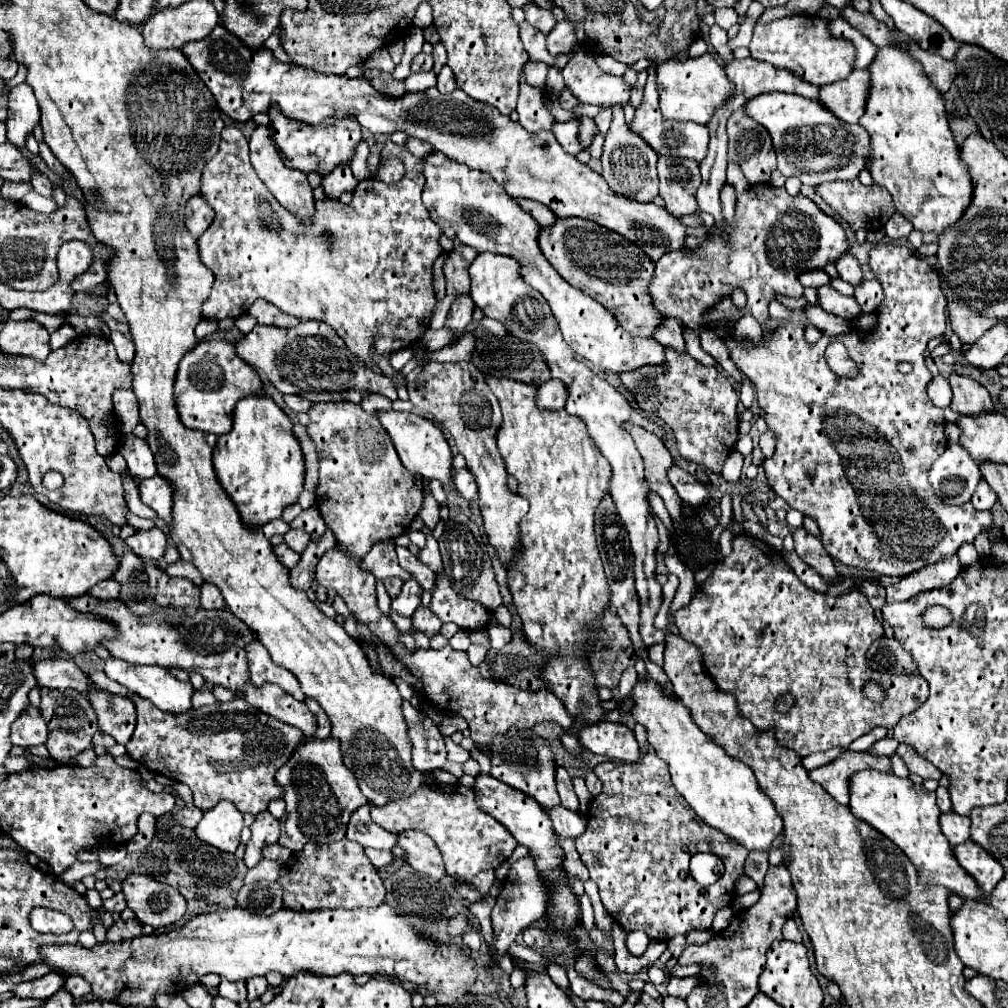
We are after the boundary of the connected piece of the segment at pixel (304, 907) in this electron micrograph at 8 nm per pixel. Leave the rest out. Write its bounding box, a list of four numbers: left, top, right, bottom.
[279,839,385,913]

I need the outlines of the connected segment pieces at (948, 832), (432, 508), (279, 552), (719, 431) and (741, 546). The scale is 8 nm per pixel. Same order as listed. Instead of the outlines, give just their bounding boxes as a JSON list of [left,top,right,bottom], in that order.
[[939,811,971,847],[419,495,439,531],[273,543,299,569],[619,349,739,473],[675,535,929,757]]

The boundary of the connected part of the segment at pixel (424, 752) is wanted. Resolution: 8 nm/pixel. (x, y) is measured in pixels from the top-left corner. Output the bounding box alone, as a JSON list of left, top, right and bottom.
[403,701,447,773]

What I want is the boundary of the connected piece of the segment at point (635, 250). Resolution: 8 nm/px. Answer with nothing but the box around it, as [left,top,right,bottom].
[539,219,665,337]

